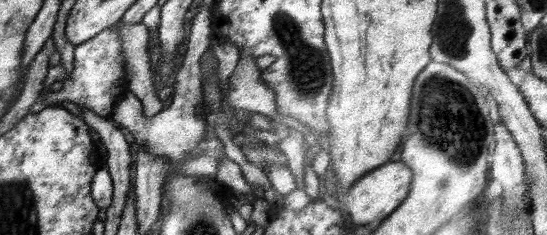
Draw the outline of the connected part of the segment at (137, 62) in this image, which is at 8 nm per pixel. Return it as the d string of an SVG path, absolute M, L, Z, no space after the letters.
M122 19L114 26L122 39L123 71L129 84L127 92L140 99L144 117L152 119L166 106L158 97L158 91L154 86L154 73L148 49L148 39L150 39L148 27L142 22L126 24Z

